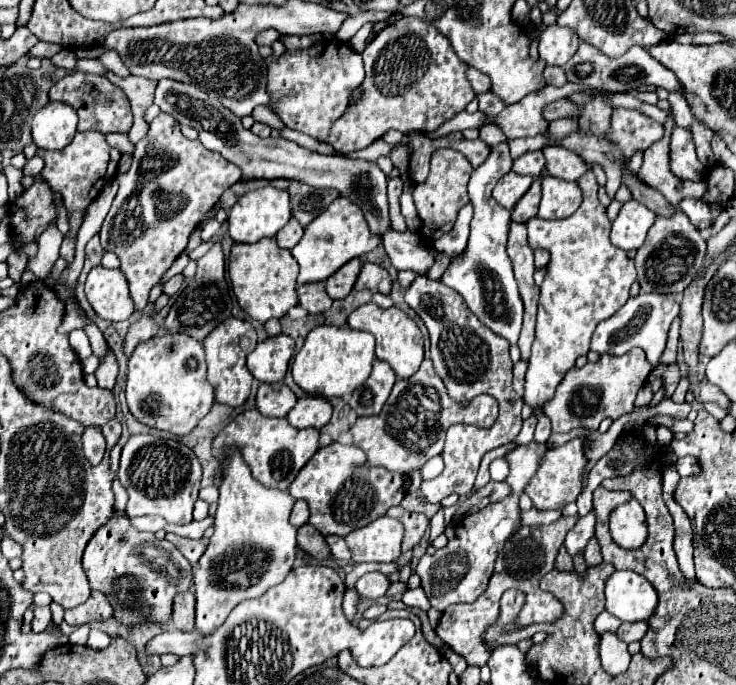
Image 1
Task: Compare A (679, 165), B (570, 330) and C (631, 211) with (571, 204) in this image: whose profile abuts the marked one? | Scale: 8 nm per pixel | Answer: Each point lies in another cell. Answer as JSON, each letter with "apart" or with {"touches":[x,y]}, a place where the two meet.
{"A":"apart","B":{"touches":[572,213]},"C":"apart"}

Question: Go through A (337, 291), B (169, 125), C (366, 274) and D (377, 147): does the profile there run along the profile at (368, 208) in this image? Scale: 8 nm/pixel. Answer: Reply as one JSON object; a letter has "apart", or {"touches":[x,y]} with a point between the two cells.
{"A":"apart","B":{"touches":[221,155]},"C":"apart","D":{"touches":[359,158]}}

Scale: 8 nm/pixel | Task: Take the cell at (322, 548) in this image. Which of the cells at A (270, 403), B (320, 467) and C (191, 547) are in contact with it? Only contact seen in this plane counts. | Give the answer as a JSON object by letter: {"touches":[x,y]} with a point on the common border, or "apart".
{"A":"apart","B":{"touches":[317,529]},"C":"apart"}

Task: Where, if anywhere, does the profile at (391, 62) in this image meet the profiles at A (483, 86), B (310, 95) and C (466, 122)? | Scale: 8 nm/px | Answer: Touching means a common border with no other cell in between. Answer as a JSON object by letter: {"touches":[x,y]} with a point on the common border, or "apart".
{"A":{"touches":[470,81]},"B":{"touches":[335,120]},"C":{"touches":[444,122]}}

